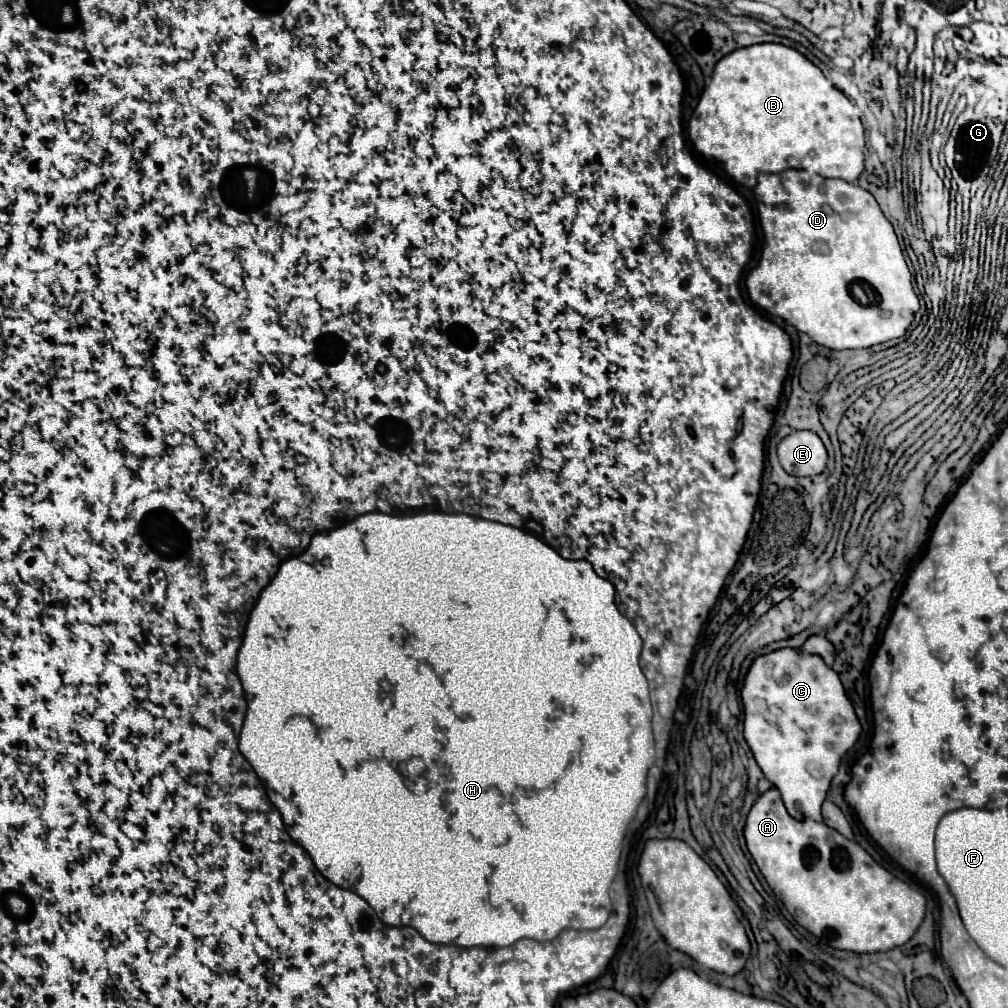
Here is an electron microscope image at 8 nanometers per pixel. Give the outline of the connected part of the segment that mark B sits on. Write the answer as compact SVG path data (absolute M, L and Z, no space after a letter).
M757 43L717 61L713 77L691 115L689 139L705 159L721 163L721 167L745 187L755 187L761 173L781 173L791 167L855 183L863 173L865 151L865 129L859 115L859 107L803 53L781 43Z

